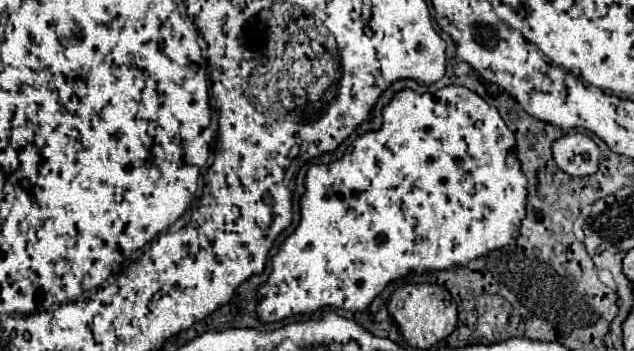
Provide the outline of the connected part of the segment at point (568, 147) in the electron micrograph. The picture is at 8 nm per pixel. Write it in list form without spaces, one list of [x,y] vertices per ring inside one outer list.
[[[566,134],[554,142],[554,160],[570,176],[590,176],[598,172],[600,150],[586,134]]]

